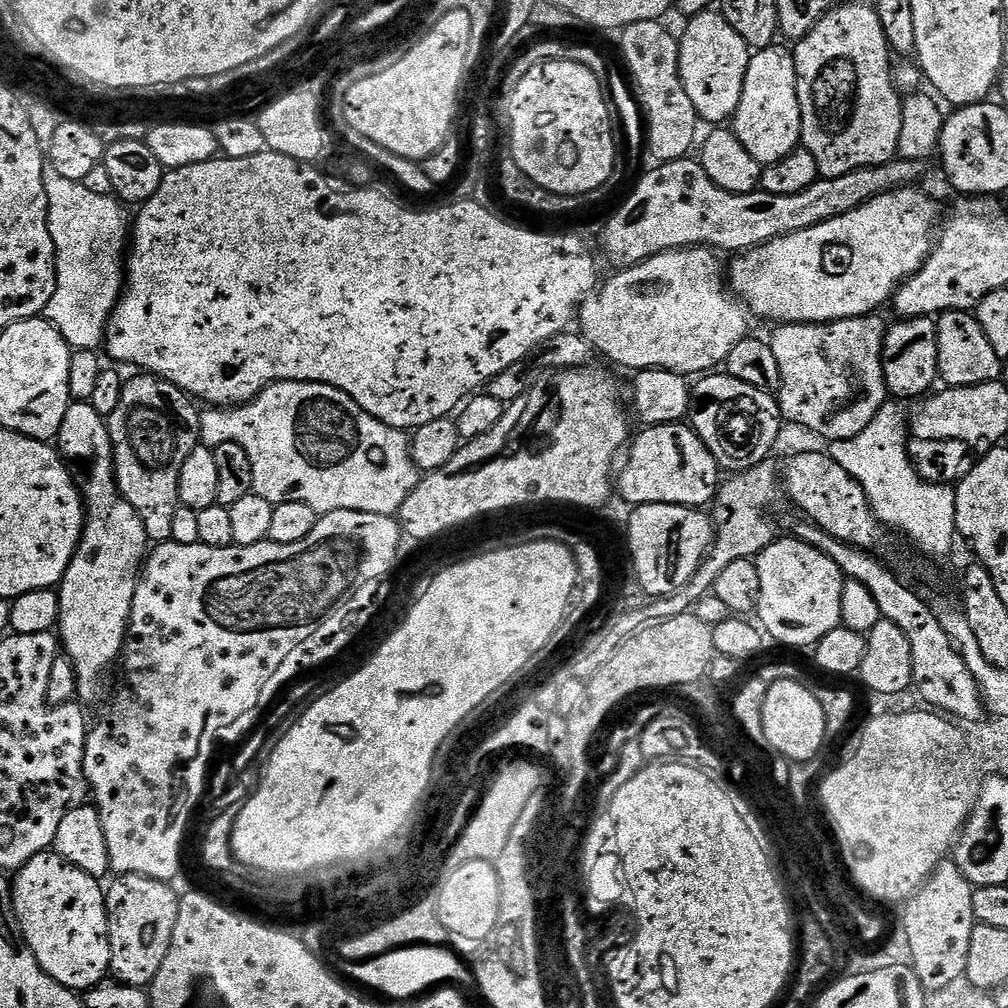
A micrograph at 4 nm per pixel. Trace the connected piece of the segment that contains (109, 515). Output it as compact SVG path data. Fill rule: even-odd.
M73 402L62 418L60 433L56 436L60 458L69 475L80 490L80 499L84 502L84 537L78 550L60 580L60 623L58 640L62 652L71 660L76 671L76 694L81 701L88 700L100 692L100 675L121 659L124 639L128 637L128 619L132 613L136 581L140 578L150 541L138 514L126 503L116 487L116 467L112 464L112 443L105 417L94 410L91 402Z

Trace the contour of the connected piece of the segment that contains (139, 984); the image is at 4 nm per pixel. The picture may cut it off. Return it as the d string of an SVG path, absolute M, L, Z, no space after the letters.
M117 875L115 879L112 885L107 885L104 898L104 905L108 911L108 941L112 963L110 972L121 984L128 984L131 988L147 989L158 974L162 962L166 962L166 954L170 950L170 942L180 909L178 892L172 889L171 883L145 876Z

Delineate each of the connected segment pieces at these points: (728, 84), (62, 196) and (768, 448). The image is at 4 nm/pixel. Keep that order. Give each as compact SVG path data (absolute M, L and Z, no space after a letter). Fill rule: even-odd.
M709 10L699 12L687 21L684 33L679 33L680 42L680 77L682 86L686 94L690 94L690 102L694 102L694 110L701 121L704 120L708 126L720 126L731 121L738 110L738 102L742 98L742 86L746 82L746 70L750 59L750 49L748 43L726 22L726 18L721 16L719 11Z
M51 166L45 167L44 185L46 186L46 198L48 199L48 229L50 230L50 238L54 238L54 250L56 251L56 289L54 290L54 298L50 298L48 303L46 319L50 321L56 333L70 346L96 346L92 345L96 343L103 345L106 340L104 333L107 333L108 330L108 319L111 318L116 304L120 301L122 289L126 284L126 245L130 240L129 217L128 220L124 217L125 209L119 200L112 196L90 194L90 190L86 190L83 182L62 178L62 174L58 174L58 170L54 170Z
M708 374L695 381L687 419L706 450L714 454L714 462L720 469L728 474L749 472L773 455L782 425L780 407L771 395L756 392L727 374L716 375L720 374Z

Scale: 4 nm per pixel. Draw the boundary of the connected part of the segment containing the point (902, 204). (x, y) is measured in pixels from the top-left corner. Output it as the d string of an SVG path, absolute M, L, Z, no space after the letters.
M909 186L906 188L897 189L895 192L883 192L881 196L874 197L870 202L866 202L862 206L858 206L854 210L850 210L846 214L842 214L838 218L832 218L830 222L822 222L818 226L812 226L806 230L800 230L789 236L782 238L774 238L770 242L766 242L762 246L752 248L749 252L737 255L736 260L732 264L732 269L729 267L726 272L726 280L730 285L730 292L745 309L753 317L761 316L764 320L773 320L773 325L826 325L838 323L840 320L858 319L860 317L868 317L879 313L880 307L884 303L891 301L899 291L901 285L908 281L915 272L920 270L928 260L928 255L931 254L934 247L934 233L938 228L938 221L941 219L940 212L936 209L936 204L924 192L919 192L919 187Z

